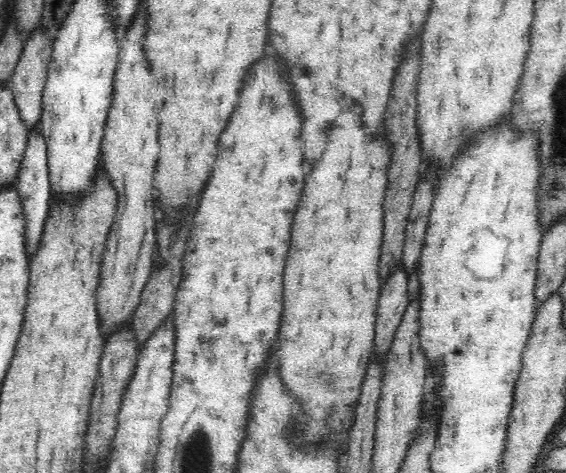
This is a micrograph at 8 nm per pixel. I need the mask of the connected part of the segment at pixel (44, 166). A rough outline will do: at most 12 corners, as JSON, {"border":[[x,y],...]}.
{"border":[[28,129],[17,184],[29,263],[51,201],[46,142]]}

